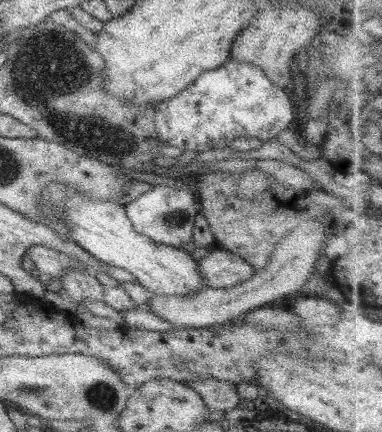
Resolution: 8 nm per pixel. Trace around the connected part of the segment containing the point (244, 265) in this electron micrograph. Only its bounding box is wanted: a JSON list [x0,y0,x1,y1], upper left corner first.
[199,250,255,288]

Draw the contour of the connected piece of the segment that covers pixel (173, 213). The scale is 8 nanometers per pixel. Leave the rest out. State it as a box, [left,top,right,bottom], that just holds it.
[124,179,200,249]

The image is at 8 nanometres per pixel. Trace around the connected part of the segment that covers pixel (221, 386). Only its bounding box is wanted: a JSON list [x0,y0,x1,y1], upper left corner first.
[190,378,241,414]

